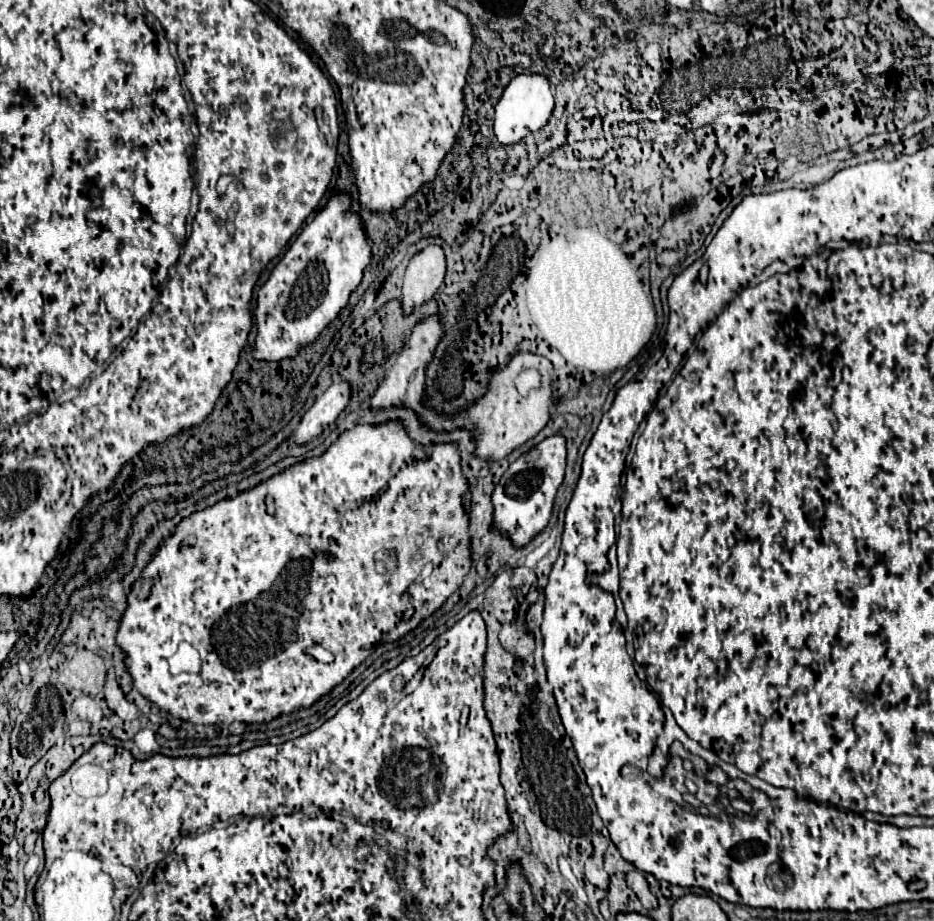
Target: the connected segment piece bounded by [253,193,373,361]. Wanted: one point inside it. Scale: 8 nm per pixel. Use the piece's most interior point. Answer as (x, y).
(312, 283)

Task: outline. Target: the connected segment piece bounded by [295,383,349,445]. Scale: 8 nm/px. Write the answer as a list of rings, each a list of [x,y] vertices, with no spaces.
[[[333,383],[301,419],[301,425],[295,431],[295,443],[301,445],[317,437],[329,423],[337,419],[337,415],[347,407],[347,401],[349,401],[349,385]]]

